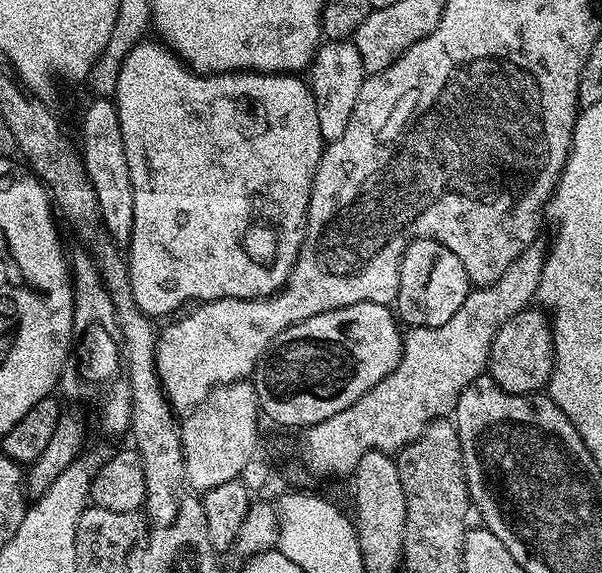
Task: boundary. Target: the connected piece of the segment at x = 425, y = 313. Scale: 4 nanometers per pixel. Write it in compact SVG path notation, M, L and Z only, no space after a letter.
M418 238L406 248L401 262L401 280L394 303L395 313L405 327L441 326L462 308L462 300L466 300L470 283L466 276L466 268L462 268L462 260L450 252L441 242L434 239Z

